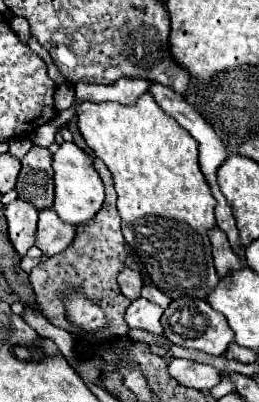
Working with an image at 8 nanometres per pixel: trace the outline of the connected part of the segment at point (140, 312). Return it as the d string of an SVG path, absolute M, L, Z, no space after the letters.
M139 297L129 305L129 309L125 313L125 321L127 321L129 327L145 329L145 331L151 331L151 333L163 333L163 327L159 323L161 315L163 315L161 307Z

